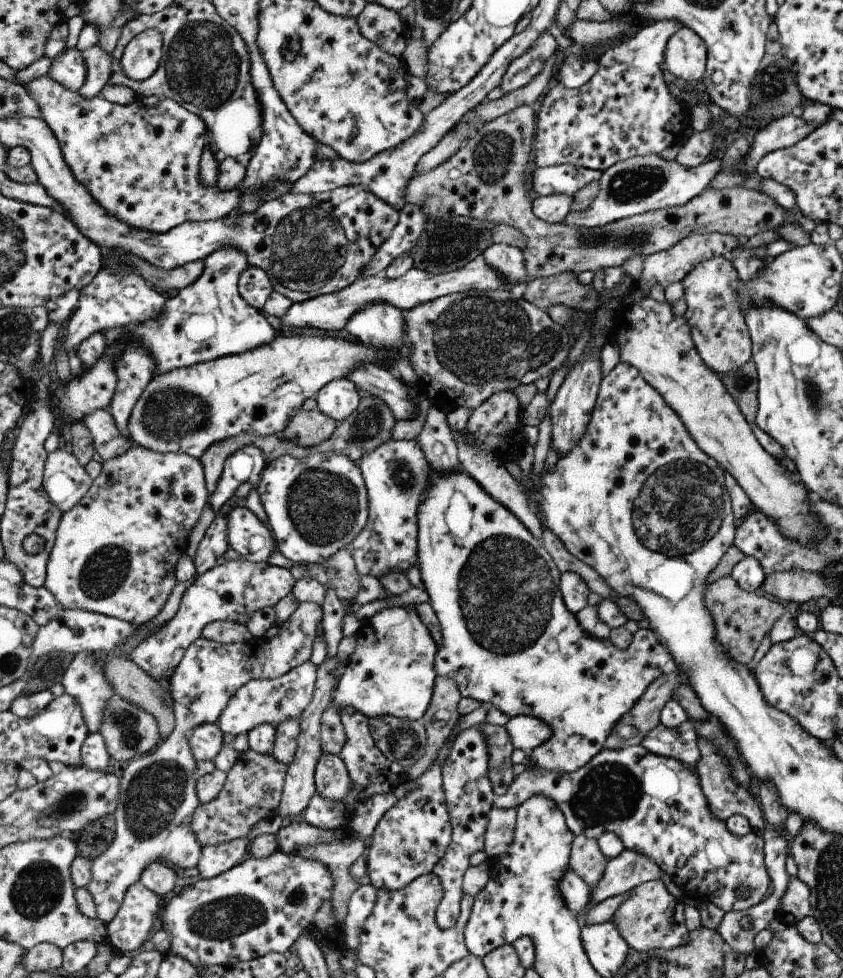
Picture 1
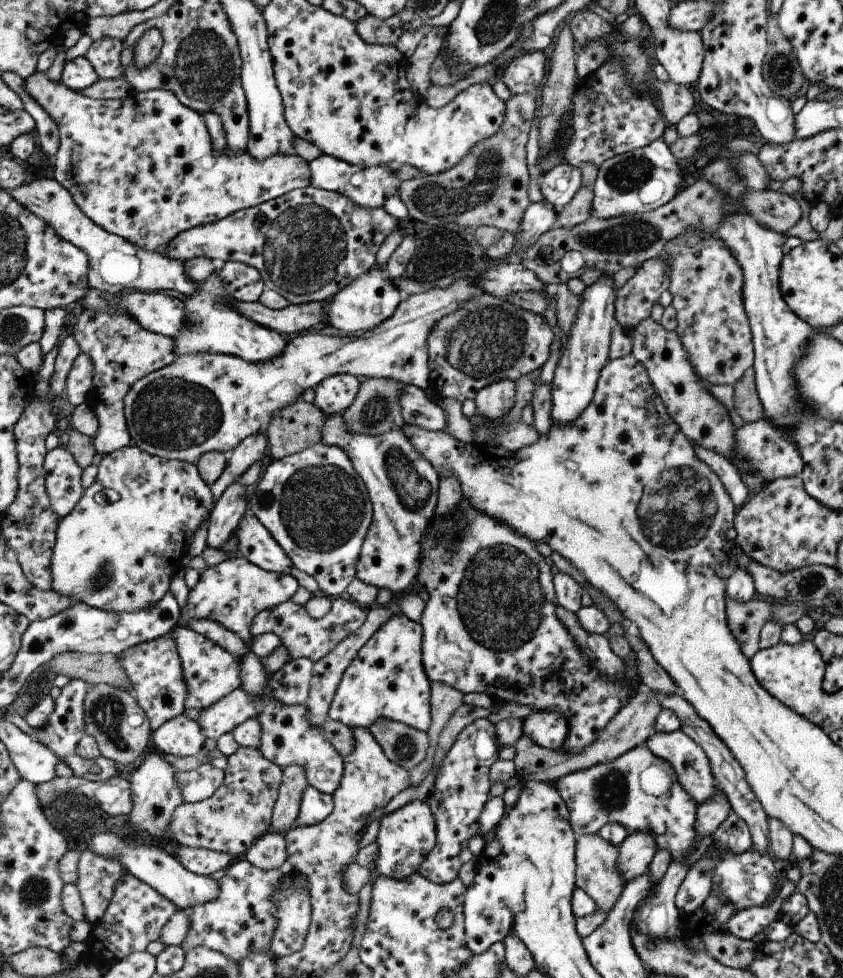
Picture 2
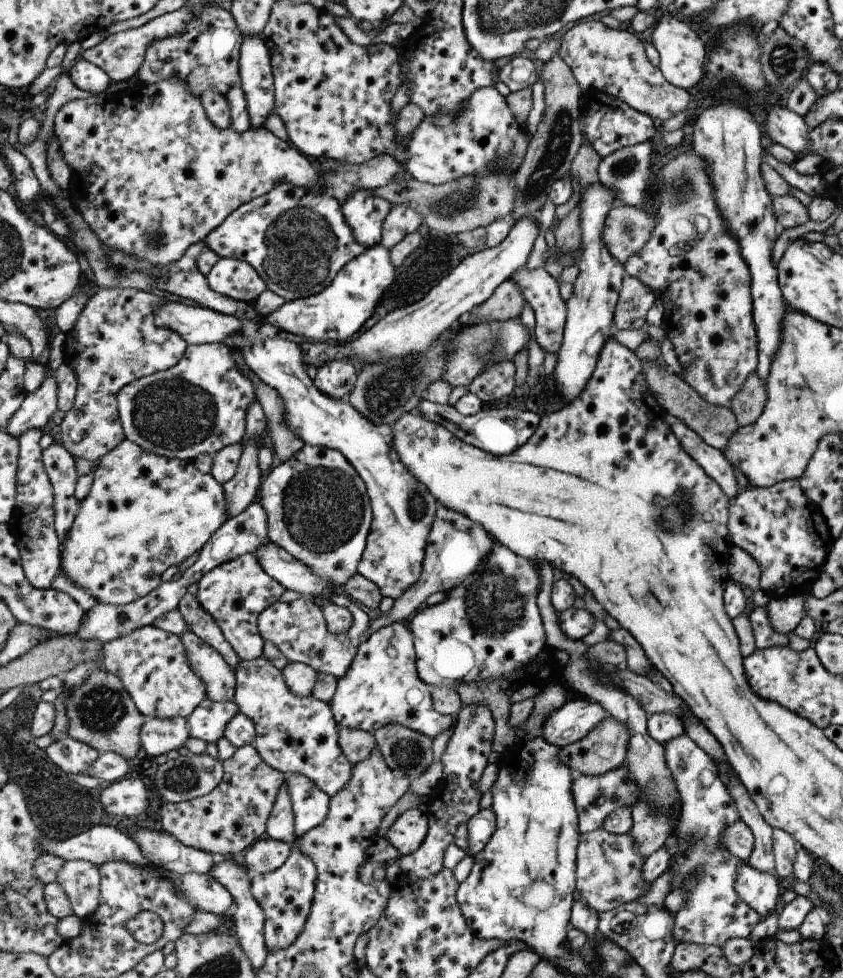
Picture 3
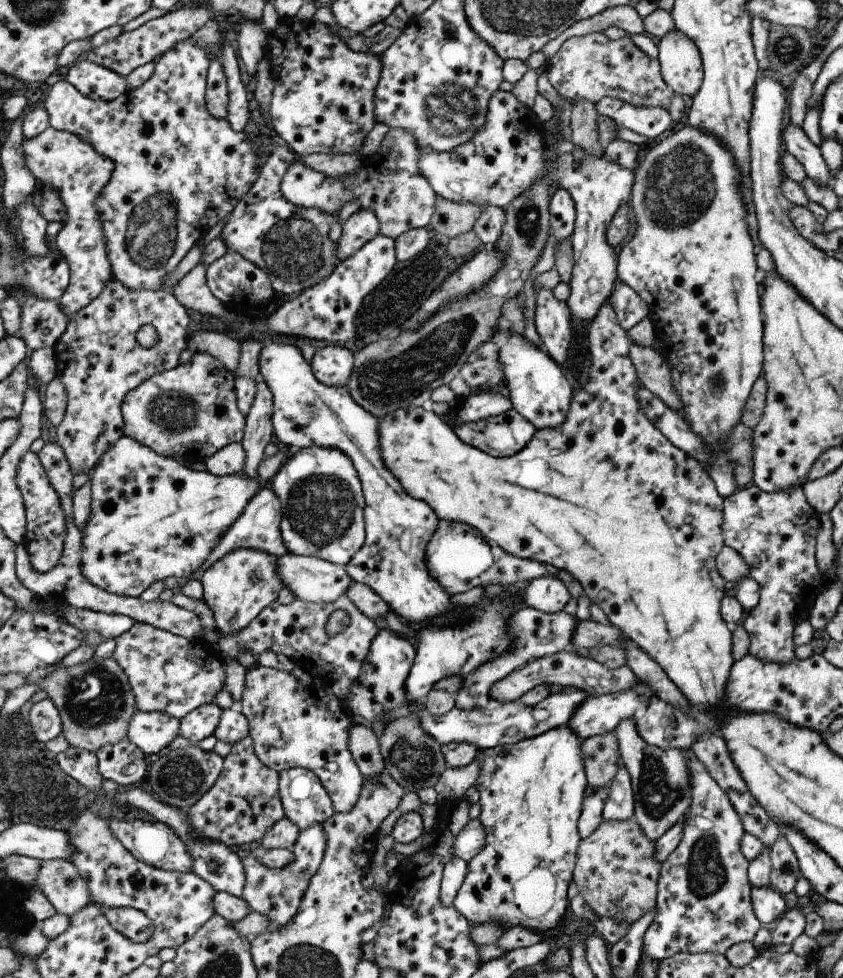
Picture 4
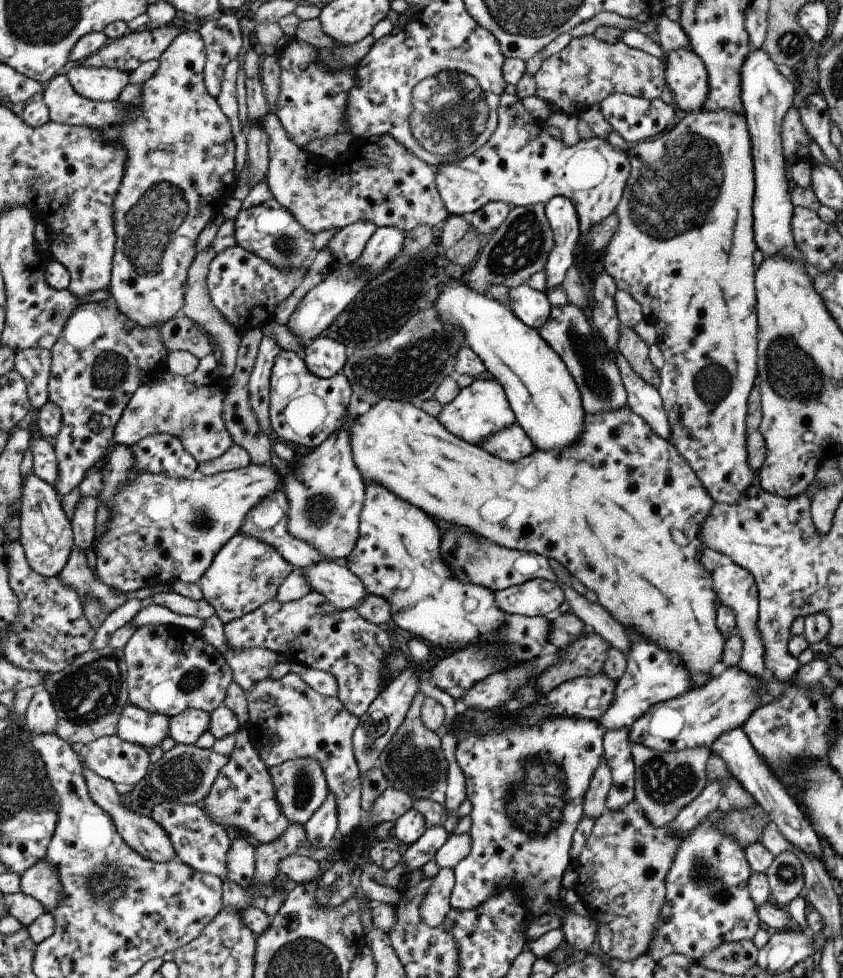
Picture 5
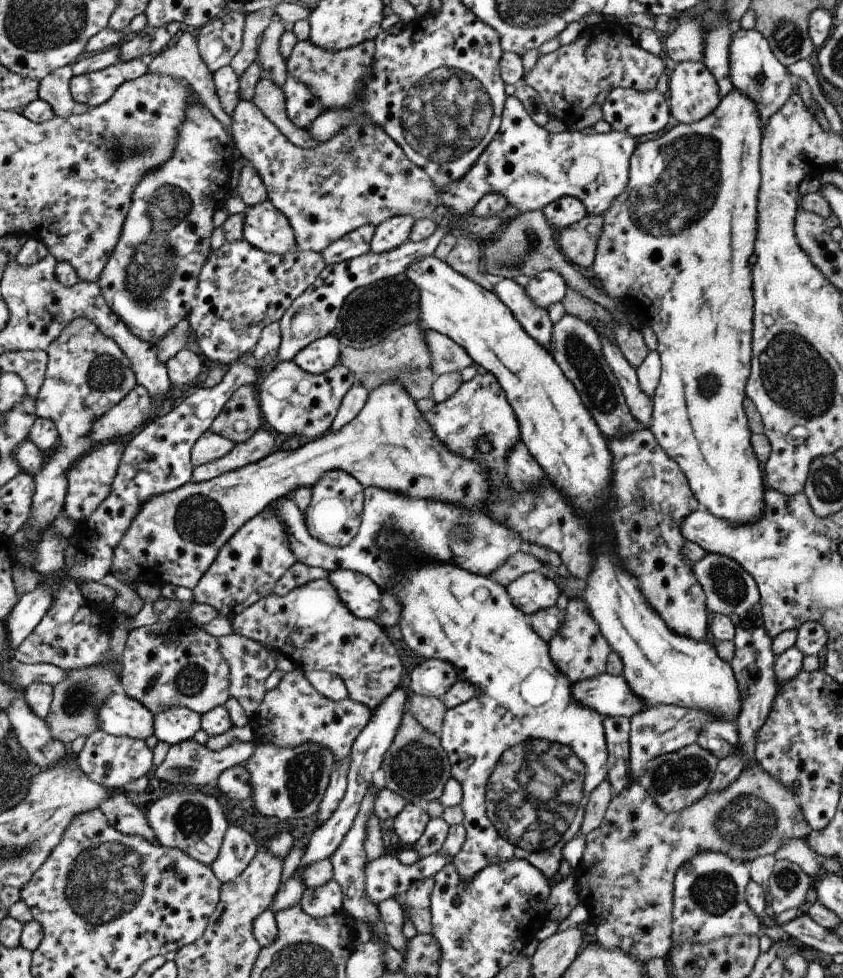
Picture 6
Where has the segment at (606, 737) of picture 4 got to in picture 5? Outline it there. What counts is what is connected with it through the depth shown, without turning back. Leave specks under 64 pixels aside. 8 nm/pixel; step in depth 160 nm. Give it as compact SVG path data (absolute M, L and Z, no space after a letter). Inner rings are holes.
M601 759L599 766L593 776L584 795L582 805L582 816L597 819L606 809L605 800L609 792L611 778L605 762Z

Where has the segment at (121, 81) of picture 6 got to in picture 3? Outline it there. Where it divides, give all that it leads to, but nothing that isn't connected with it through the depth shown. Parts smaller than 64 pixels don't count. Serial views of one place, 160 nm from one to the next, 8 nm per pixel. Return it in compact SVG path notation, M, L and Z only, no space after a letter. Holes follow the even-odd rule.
M83 58L78 59L69 73L79 88L95 95L108 92L113 82L108 71Z

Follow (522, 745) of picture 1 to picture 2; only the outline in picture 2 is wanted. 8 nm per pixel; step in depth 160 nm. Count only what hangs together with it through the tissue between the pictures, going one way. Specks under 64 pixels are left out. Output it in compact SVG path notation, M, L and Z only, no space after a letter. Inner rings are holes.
M532 711L521 719L521 733L533 744L548 750L558 750L565 742L569 724L557 712Z

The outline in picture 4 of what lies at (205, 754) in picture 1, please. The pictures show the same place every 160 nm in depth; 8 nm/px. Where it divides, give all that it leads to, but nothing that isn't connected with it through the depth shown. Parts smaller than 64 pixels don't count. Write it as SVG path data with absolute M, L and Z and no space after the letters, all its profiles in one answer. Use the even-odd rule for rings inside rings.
M137 711L128 738L146 755L159 754L180 735L181 721L167 713Z

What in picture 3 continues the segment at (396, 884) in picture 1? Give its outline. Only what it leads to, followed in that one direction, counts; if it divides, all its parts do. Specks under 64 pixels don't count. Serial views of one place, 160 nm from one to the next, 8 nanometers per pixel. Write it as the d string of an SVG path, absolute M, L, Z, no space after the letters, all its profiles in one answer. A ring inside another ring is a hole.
M417 807L402 812L384 832L384 842L399 853L399 858L415 852L427 834L425 813Z

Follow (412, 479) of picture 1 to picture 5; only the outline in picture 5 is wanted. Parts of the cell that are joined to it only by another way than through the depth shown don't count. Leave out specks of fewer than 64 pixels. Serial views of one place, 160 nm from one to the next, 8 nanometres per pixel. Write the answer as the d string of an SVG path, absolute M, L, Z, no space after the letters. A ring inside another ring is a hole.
M280 350L270 374L268 416L269 426L283 444L296 444L300 451L308 451L321 445L331 432L337 432L345 424L345 408L349 403L350 385L341 372L331 378L323 379L313 375L305 367L304 360L293 352ZM366 482L364 486L365 498L358 520L359 536L355 547L346 557L349 562L346 568L363 582L365 593L383 598L389 604L390 619L395 625L413 634L412 638L421 640L429 648L458 651L471 646L477 648L489 642L489 636L501 630L506 615L501 608L497 608L493 592L455 578L451 568L439 556L441 529L437 528L433 519L375 482Z

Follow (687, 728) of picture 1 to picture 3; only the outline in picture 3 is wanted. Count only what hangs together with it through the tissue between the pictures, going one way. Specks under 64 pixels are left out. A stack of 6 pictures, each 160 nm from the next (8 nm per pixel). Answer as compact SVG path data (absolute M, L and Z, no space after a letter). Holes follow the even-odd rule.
M685 733L680 734L679 736L676 736L675 738L672 738L670 741L664 742L662 744L663 747L663 758L664 763L667 765L667 768L669 769L669 772L671 773L671 778L673 779L677 794L678 794L678 802L680 803L680 814L678 816L678 822L674 826L673 834L675 838L678 840L678 844L683 841L684 842L684 849L686 850L685 853L682 853L682 856L676 857L676 860L674 861L673 865L669 865L670 871L672 872L672 880L671 880L671 886L672 888L670 891L672 891L674 888L680 887L680 884L693 872L695 871L698 874L698 882L694 885L694 887L690 890L688 893L688 896L684 900L684 902L681 905L681 908L673 914L673 928L672 928L672 935L673 938L676 940L676 944L678 942L690 942L695 943L698 945L715 945L716 947L721 948L724 945L724 942L726 940L735 938L735 937L743 937L748 938L749 932L753 930L753 926L757 924L762 918L754 911L747 906L738 896L734 889L734 882L736 879L737 869L738 866L741 864L741 861L738 858L735 858L732 854L729 854L728 850L725 850L720 845L720 834L721 831L729 825L732 825L732 822L735 822L738 818L738 812L735 808L735 805L733 804L732 798L729 796L729 793L727 792L727 789L725 788L725 785L719 780L718 772L716 769L716 764L714 760L704 751L701 750L700 746L697 746L691 738L689 738Z

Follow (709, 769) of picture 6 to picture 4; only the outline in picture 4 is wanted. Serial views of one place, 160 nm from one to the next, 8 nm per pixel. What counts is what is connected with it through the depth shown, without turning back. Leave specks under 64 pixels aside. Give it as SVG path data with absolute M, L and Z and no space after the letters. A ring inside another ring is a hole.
M625 718L613 730L618 740L620 762L630 778L634 800L633 820L649 841L655 842L669 827L677 823L690 805L690 782L681 749L665 749L648 745L636 732L635 721Z

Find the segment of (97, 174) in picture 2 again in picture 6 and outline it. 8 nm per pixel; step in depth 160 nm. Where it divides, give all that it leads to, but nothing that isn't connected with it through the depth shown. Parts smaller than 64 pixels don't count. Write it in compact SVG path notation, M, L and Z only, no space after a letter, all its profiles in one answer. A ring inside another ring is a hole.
M67 65L40 81L40 98L51 104L54 113L61 118L83 115L93 109L73 98L71 77L74 74L72 65ZM193 93L192 101L186 108L184 124L180 126L180 137L178 138L174 155L164 165L149 171L133 191L131 208L128 217L124 222L124 229L120 236L120 242L113 251L112 258L108 262L108 266L101 275L98 283L104 290L105 298L108 300L112 309L126 322L127 326L143 340L153 342L160 341L179 325L181 321L187 319L192 313L193 308L196 307L198 302L200 272L207 262L209 254L211 254L212 234L216 228L214 225L214 218L216 217L216 212L221 207L226 206L229 190L231 189L230 182L235 148L236 144L234 143L234 139L229 136L227 128L223 126L223 123L220 120L217 120L217 117L211 112L211 109L200 101L198 94Z

